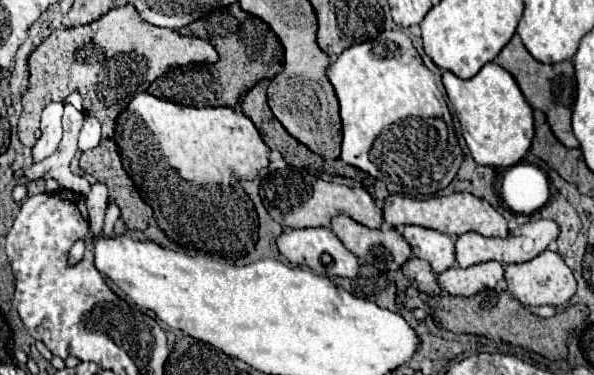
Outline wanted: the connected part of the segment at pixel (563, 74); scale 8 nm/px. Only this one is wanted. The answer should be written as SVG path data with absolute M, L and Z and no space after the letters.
M514 35L510 39L510 43L498 53L498 57L494 59L494 63L498 63L500 67L504 67L508 73L514 75L516 83L520 85L526 101L530 103L530 107L536 107L540 111L544 111L554 135L558 137L558 141L566 147L578 147L578 139L572 133L572 125L570 125L570 117L572 117L572 109L574 109L574 99L576 99L576 79L574 79L574 65L572 61L562 61L558 63L558 71L552 65L544 65L540 61L536 61L526 47L522 45L520 37Z

